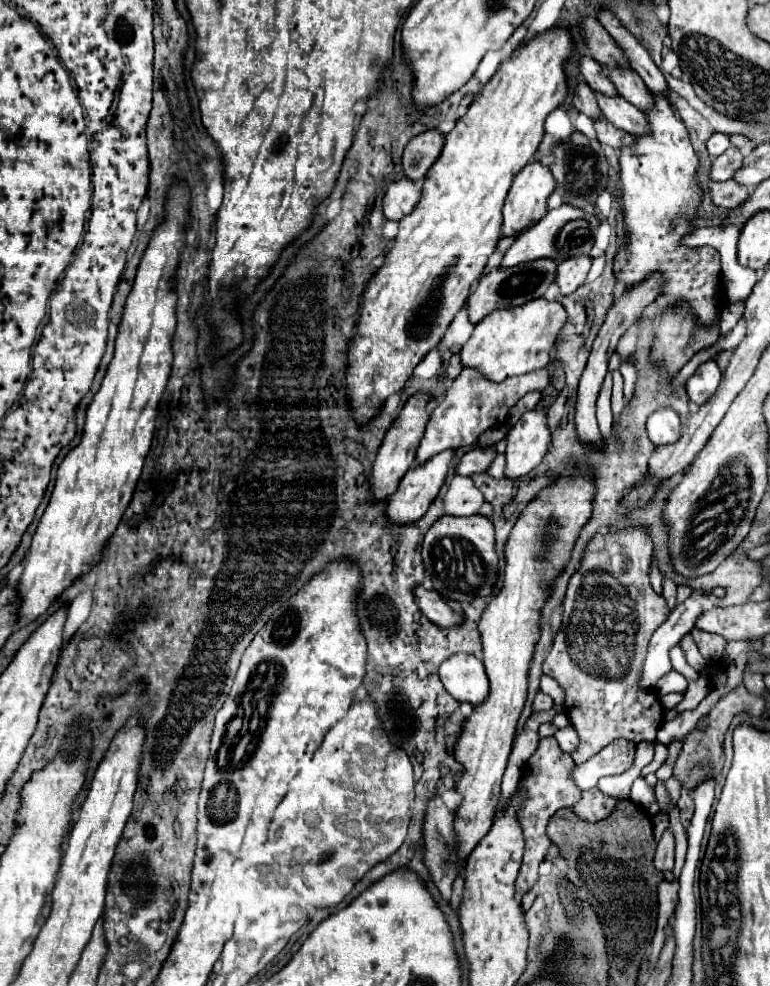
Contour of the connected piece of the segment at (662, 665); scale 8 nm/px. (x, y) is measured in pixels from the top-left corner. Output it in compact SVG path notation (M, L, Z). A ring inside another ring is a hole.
M692 593L690 599L682 605L676 605L672 615L656 629L656 633L650 639L648 653L642 667L640 677L640 689L652 689L656 687L656 681L672 671L670 665L670 649L682 641L686 633L694 629L696 617L700 617L702 601L706 599L706 593Z

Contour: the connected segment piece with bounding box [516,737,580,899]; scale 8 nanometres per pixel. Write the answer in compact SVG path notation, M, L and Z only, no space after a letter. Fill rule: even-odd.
M546 737L540 741L536 753L528 759L528 769L526 775L522 777L524 785L518 785L518 789L526 791L526 797L520 805L520 809L516 811L518 821L522 825L524 831L524 859L522 859L522 867L516 879L516 897L522 899L524 893L528 893L534 883L538 881L538 865L544 861L548 847L552 845L552 841L548 841L546 835L546 825L548 819L562 807L570 807L572 801L576 801L576 797L580 797L580 789L576 787L576 783L568 777L568 773L572 771L572 757L564 751L560 751L560 747L556 745L554 737Z

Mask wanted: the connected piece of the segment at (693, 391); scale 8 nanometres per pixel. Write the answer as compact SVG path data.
M716 361L702 363L696 369L696 373L686 381L686 391L688 391L692 405L702 405L702 401L708 401L708 397L712 397L712 393L716 391L720 377L722 377L722 373L720 373Z

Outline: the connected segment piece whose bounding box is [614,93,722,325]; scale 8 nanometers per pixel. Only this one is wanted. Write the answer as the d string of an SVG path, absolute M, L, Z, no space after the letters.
M656 93L652 95L654 107L644 113L650 131L634 137L632 145L620 149L628 243L614 261L614 275L628 287L636 285L636 281L644 281L648 273L658 269L666 279L664 293L668 295L668 303L674 305L684 299L692 305L698 325L714 325L718 323L718 295L722 291L720 255L712 247L688 249L680 245L682 235L692 229L690 217L696 215L700 203L702 191L696 183L698 157L690 145L688 129L676 115L670 99Z

